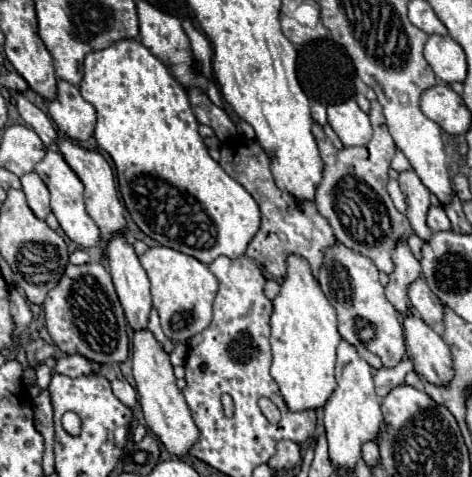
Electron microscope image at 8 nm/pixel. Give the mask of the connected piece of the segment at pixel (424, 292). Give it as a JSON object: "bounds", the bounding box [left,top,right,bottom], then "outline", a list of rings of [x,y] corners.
{"bounds":[408,277,442,323],"outline":[[[420,277],[408,285],[408,299],[414,307],[414,311],[428,323],[436,323],[442,321],[442,303],[438,301],[438,297],[434,297],[434,293],[430,293],[430,287],[426,285],[426,281],[422,281]]]}

